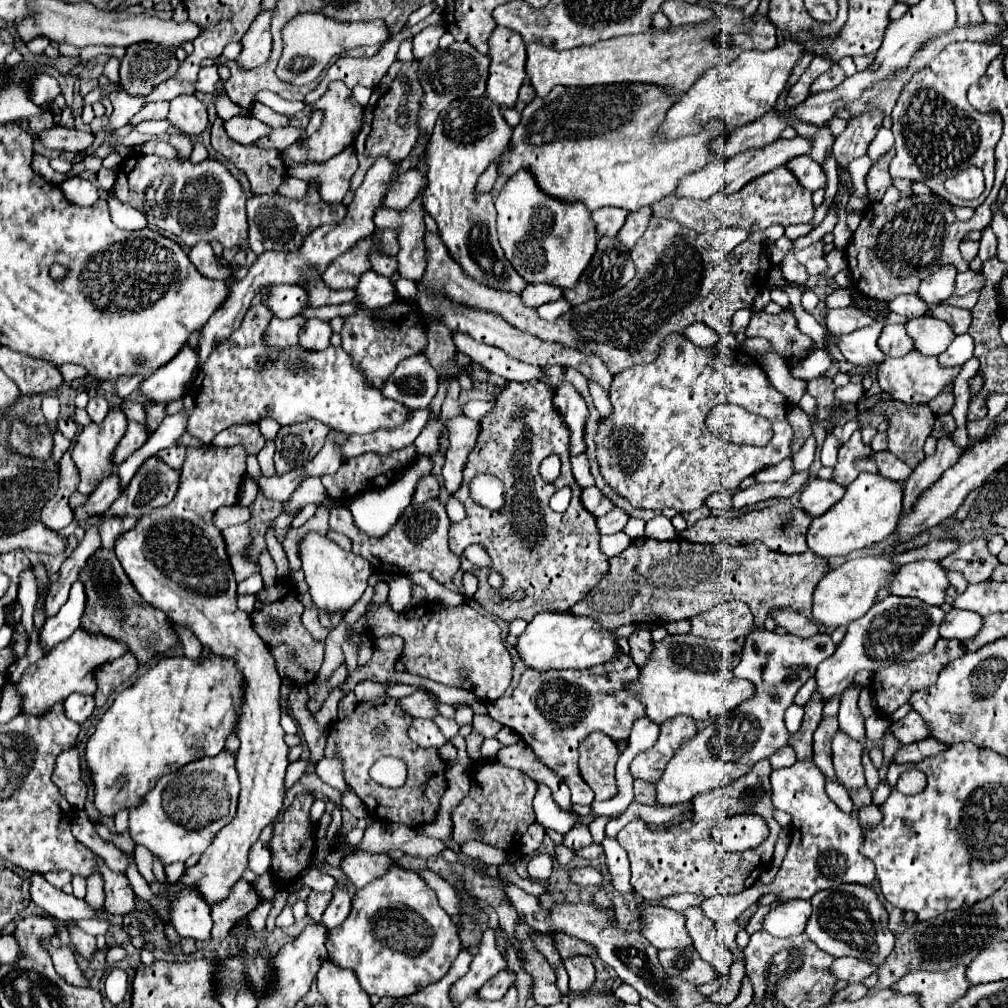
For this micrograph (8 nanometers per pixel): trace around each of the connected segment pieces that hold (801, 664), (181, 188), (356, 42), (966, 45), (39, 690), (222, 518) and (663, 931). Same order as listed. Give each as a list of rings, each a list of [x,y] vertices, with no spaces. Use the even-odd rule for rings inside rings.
[[[753,624],[745,636],[741,662],[733,672],[735,676],[747,678],[755,684],[755,698],[737,706],[733,712],[715,718],[705,730],[699,730],[691,738],[691,744],[689,738],[679,744],[665,768],[665,774],[657,782],[655,806],[679,806],[717,786],[727,786],[745,776],[759,760],[769,758],[779,748],[787,746],[791,732],[785,726],[785,710],[793,704],[797,690],[833,652],[835,642],[829,634],[817,634],[805,640],[793,634],[777,634],[765,626]]]
[[[147,154],[127,156],[119,164],[113,190],[121,202],[141,210],[151,228],[177,236],[185,246],[195,246],[201,240],[219,240],[225,248],[247,244],[245,192],[229,170],[215,160],[191,164]]]
[[[311,12],[295,16],[283,32],[283,56],[277,66],[277,76],[295,86],[311,84],[313,80],[317,80],[321,76],[321,72],[325,70],[325,66],[329,64],[329,60],[333,56],[339,56],[345,50],[355,48],[355,46],[381,44],[387,38],[389,38],[389,34],[381,20],[361,22],[361,24],[341,24],[341,22],[335,22],[321,14],[311,14]]]
[[[953,42],[949,46],[945,46],[945,50],[941,50],[927,68],[919,70],[913,74],[911,82],[903,88],[895,108],[893,108],[893,134],[897,136],[895,142],[895,158],[891,160],[891,178],[907,178],[913,182],[923,182],[929,188],[935,190],[935,194],[943,196],[945,200],[951,200],[951,204],[961,204],[961,206],[973,206],[977,208],[991,192],[993,186],[993,176],[995,176],[995,146],[1001,140],[1003,134],[1003,120],[997,112],[979,112],[975,110],[969,102],[967,102],[967,88],[977,82],[987,66],[991,64],[993,56],[997,56],[1001,52],[999,44],[985,44],[985,42]],[[967,166],[977,166],[983,170],[985,174],[985,192],[977,198],[977,202],[965,202],[959,200],[957,196],[949,194],[943,188],[943,180],[949,176],[955,176],[961,168]]]
[[[77,628],[73,632],[73,636],[55,644],[49,650],[49,654],[45,654],[41,660],[31,664],[23,672],[23,678],[17,684],[17,690],[23,694],[23,712],[45,714],[55,702],[65,700],[73,692],[95,694],[95,690],[97,690],[95,670],[99,666],[103,666],[105,662],[123,656],[125,652],[129,652],[129,648],[123,642],[111,640],[103,634],[93,634],[85,628]]]
[[[237,504],[235,506],[223,506],[213,516],[213,524],[217,524],[217,528],[245,524],[247,520],[249,520],[249,508],[243,508],[243,506],[237,506]]]
[[[647,906],[641,916],[641,934],[659,950],[683,948],[691,944],[691,936],[685,928],[685,916],[667,906]]]

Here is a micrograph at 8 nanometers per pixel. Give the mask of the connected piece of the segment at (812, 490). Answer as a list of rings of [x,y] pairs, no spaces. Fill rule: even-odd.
[[[815,478],[801,492],[801,504],[803,504],[803,510],[809,512],[811,516],[821,516],[835,502],[839,502],[841,496],[845,496],[845,486],[841,486],[833,480]]]

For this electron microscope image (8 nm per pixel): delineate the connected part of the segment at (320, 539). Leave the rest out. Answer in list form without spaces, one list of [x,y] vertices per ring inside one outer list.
[[[319,534],[305,536],[305,540],[301,542],[301,560],[303,560],[301,568],[305,572],[305,580],[309,584],[313,602],[319,610],[325,610],[329,618],[339,610],[345,616],[351,610],[351,606],[359,602],[359,598],[367,590],[367,578],[373,572],[371,564],[365,558],[341,550],[333,540]]]

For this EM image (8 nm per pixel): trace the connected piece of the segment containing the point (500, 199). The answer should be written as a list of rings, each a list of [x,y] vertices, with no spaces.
[[[521,168],[497,194],[495,208],[499,244],[507,260],[527,282],[549,282],[559,288],[573,288],[589,264],[597,244],[597,230],[591,212],[583,202],[565,202],[545,194],[537,188],[539,184],[533,178],[533,172]]]

